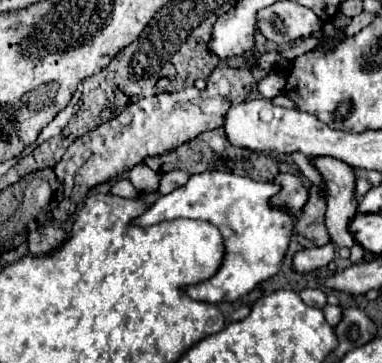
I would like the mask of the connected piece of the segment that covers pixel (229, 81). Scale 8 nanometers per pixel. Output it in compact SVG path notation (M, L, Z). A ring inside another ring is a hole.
M299 42L299 44L293 44L289 50L263 52L259 56L251 58L251 62L245 62L245 66L241 66L241 68L221 64L211 72L211 76L207 78L207 86L203 90L189 86L179 92L163 92L163 94L149 96L145 100L139 100L137 104L129 104L129 108L125 108L125 112L121 112L121 116L115 116L113 120L101 124L87 136L81 136L79 140L75 140L67 148L61 162L55 166L57 178L63 178L61 182L65 186L65 192L71 194L69 212L75 210L77 200L81 196L85 196L89 192L89 188L93 188L101 182L107 182L109 178L117 176L119 172L131 170L135 164L143 162L147 156L157 156L161 152L169 152L169 148L189 142L205 130L223 126L227 108L243 102L253 92L253 88L257 84L251 74L253 68L271 70L271 68L275 68L279 58L293 60L295 56L301 54L301 50L307 52L315 46L317 46L317 42L305 42L305 44Z

